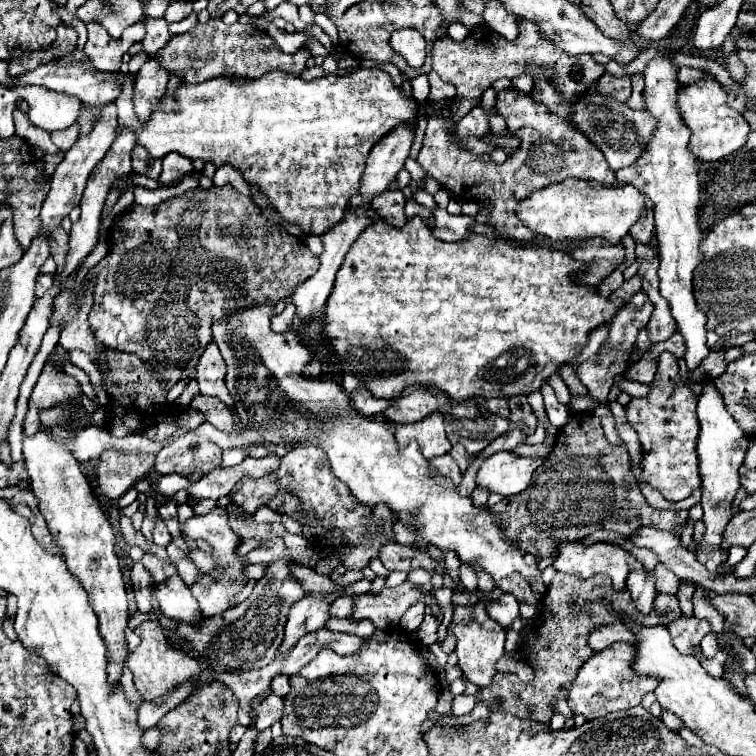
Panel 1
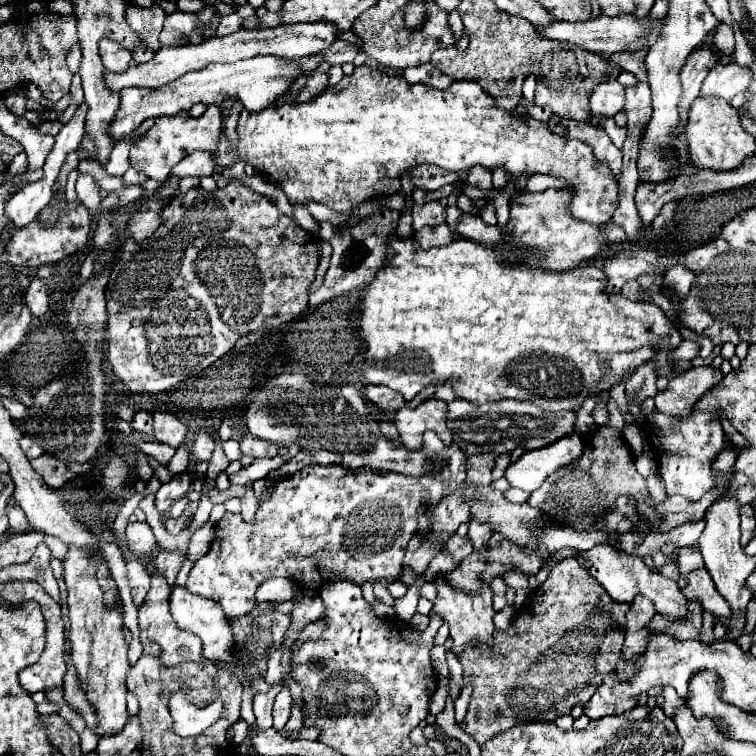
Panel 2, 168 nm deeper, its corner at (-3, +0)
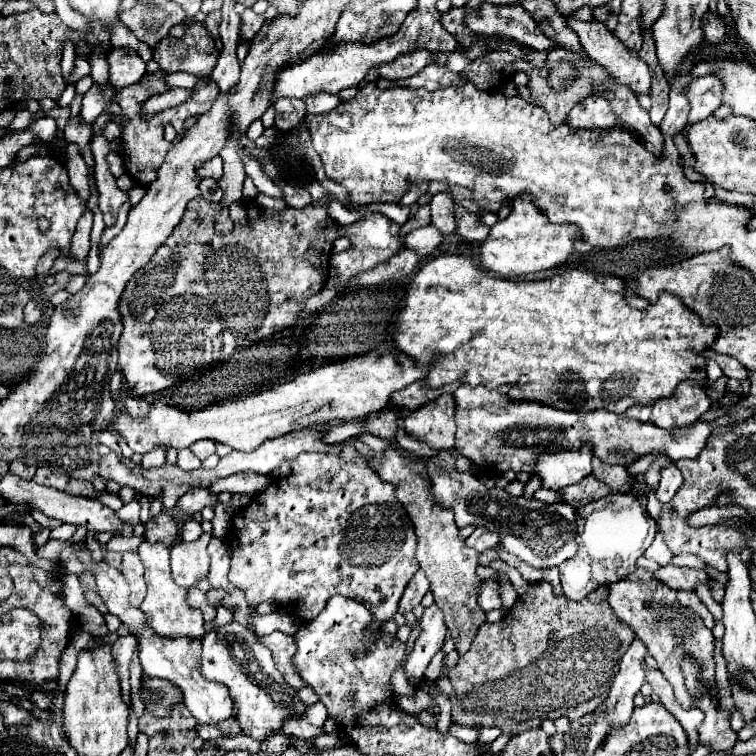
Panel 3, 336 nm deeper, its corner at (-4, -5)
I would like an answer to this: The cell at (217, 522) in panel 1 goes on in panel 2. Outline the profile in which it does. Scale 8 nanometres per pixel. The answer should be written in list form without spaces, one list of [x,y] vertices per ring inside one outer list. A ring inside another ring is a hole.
[[[307,466],[293,476],[273,484],[269,500],[259,504],[259,510],[251,522],[245,522],[241,514],[231,512],[227,512],[219,520],[219,524],[215,526],[215,540],[211,544],[211,550],[195,562],[189,574],[187,590],[191,594],[217,602],[233,620],[249,614],[257,606],[257,588],[269,578],[277,576],[289,578],[309,590],[319,590],[323,584],[335,582],[337,578],[349,580],[359,586],[363,582],[381,582],[383,586],[389,586],[401,576],[407,542],[417,532],[417,510],[423,492],[431,496],[431,504],[435,506],[439,498],[447,494],[447,490],[447,484],[433,474],[413,478],[363,467],[361,470],[345,470],[341,466]]]

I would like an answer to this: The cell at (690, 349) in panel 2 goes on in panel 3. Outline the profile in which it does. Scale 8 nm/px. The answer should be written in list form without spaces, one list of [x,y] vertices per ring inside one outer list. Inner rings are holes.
[[[707,349],[703,352],[703,355],[705,357],[714,357],[718,361],[718,365],[722,367],[722,371],[724,371],[726,377],[732,377],[732,379],[738,379],[738,381],[742,381],[742,379],[748,377],[746,369],[736,359],[728,357],[728,355],[718,354],[712,349]]]

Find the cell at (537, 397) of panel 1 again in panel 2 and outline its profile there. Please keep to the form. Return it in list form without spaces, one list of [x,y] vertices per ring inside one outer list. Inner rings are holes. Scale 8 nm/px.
[[[567,436],[561,438],[545,448],[525,452],[517,462],[509,464],[505,470],[505,478],[511,486],[521,488],[525,492],[535,492],[549,474],[555,470],[571,464],[583,452],[583,438],[581,436]]]

